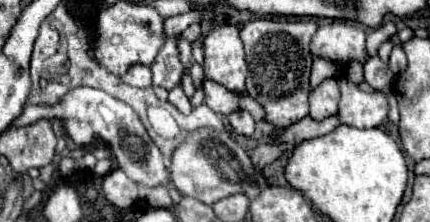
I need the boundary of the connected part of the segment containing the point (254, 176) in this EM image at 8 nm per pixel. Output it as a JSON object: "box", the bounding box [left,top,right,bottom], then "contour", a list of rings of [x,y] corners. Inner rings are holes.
{"box":[170,128,266,204],"contour":[[[202,128],[192,132],[172,154],[170,180],[186,196],[194,196],[204,204],[214,204],[232,194],[246,194],[250,200],[256,198],[266,186],[266,178],[254,168],[246,150],[228,134]]]}

